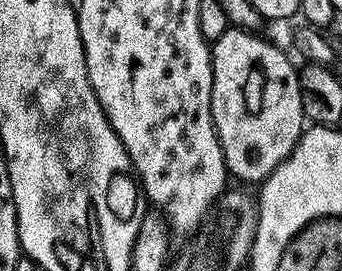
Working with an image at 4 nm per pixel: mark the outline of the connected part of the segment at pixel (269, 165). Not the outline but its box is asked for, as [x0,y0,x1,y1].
[211,26,306,182]

